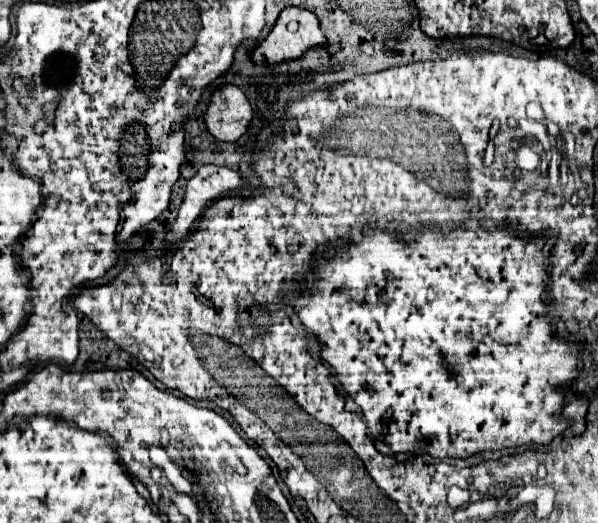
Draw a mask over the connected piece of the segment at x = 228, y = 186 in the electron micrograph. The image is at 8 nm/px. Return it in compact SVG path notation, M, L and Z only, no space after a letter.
M203 165L199 167L197 175L187 181L185 199L179 207L179 215L173 223L173 229L165 235L165 243L175 243L191 231L191 225L203 215L205 205L211 205L221 195L235 191L239 187L247 187L249 179L243 177L239 171L219 165Z

